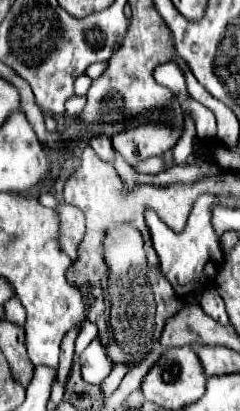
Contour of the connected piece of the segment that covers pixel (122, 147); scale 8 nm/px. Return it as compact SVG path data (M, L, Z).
M139 124L113 136L113 148L135 168L139 162L151 156L163 156L165 150L177 144L181 130L167 124Z

